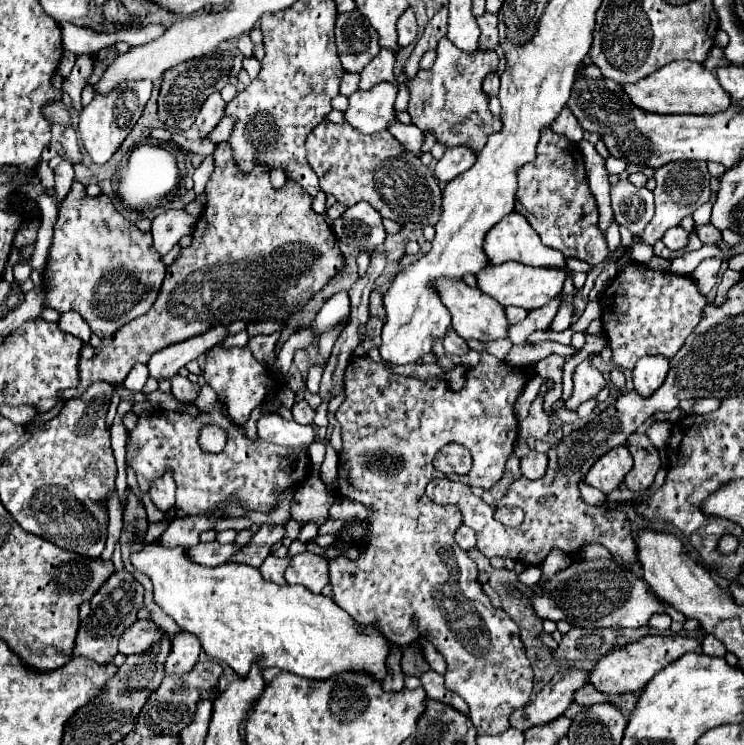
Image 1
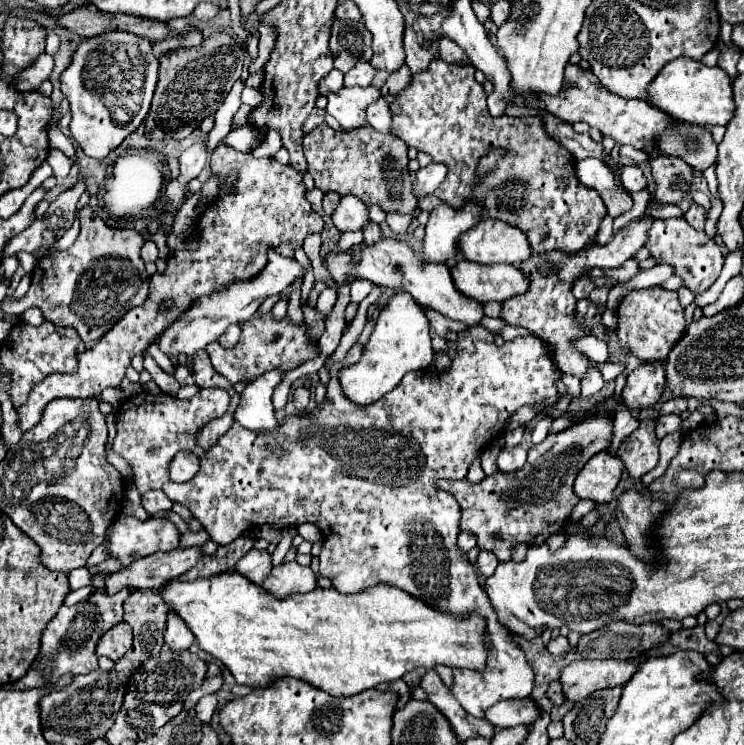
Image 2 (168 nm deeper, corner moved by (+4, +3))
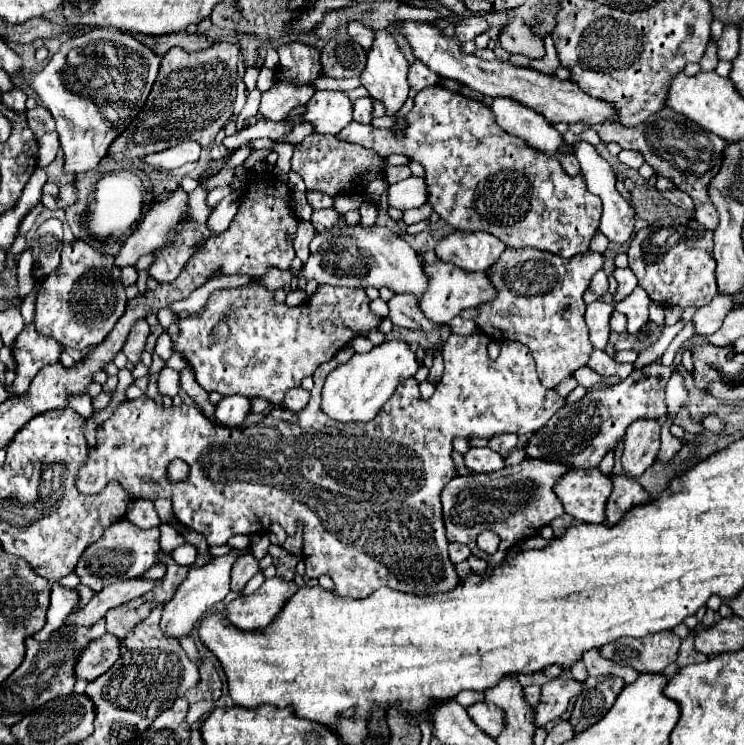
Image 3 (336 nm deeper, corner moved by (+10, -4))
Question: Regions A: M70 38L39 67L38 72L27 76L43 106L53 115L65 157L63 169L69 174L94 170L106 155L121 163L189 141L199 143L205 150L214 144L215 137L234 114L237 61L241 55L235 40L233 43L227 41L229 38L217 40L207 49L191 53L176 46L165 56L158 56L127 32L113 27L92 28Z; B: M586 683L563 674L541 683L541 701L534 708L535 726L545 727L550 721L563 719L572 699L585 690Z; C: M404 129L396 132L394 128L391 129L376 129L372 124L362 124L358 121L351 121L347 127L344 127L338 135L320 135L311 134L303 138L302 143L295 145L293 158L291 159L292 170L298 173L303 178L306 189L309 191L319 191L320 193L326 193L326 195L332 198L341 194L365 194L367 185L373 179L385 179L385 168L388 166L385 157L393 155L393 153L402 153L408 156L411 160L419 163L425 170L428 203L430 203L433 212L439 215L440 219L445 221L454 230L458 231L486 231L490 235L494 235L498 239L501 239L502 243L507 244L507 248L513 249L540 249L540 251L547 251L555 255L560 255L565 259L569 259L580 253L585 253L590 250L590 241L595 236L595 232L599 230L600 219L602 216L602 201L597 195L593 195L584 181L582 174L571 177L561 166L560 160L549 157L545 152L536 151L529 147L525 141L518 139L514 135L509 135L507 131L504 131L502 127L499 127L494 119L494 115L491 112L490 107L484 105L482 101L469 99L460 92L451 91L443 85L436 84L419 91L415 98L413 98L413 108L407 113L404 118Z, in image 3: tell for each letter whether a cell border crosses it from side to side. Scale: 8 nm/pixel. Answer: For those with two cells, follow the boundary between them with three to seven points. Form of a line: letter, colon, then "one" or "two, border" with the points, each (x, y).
A: two, border (160, 56), (157, 74), (146, 101), (134, 119), (110, 145), (108, 154)
B: one
C: two, border (335, 136), (346, 142), (365, 146), (384, 157)

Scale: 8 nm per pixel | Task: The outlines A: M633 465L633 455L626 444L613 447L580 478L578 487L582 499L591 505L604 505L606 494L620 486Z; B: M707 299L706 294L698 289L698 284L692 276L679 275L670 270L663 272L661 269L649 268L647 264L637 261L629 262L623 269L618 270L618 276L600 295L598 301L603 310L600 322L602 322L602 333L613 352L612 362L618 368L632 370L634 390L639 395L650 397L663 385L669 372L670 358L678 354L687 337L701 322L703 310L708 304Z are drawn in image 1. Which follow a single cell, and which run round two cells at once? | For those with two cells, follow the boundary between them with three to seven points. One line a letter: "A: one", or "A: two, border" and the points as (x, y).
A: two, border (583, 477), (589, 484), (606, 493)
B: two, border (669, 358), (662, 354), (645, 355), (634, 365), (632, 370)

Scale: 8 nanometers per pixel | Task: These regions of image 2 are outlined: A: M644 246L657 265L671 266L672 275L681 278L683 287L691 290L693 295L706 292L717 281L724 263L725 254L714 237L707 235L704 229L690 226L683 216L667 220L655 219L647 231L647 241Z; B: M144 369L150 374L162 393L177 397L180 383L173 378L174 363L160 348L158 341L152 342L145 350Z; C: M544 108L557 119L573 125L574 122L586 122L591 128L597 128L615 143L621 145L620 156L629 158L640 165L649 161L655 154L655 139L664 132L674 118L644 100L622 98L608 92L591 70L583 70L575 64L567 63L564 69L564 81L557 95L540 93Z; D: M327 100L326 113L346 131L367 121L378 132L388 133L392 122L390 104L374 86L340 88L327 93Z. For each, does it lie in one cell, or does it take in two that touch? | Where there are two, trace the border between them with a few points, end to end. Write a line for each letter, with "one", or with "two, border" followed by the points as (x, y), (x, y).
A: one
B: two, border (145, 355), (147, 354), (171, 375)
C: two, border (621, 145), (627, 143), (646, 151), (650, 156)
D: two, border (381, 94), (365, 108), (366, 120)

